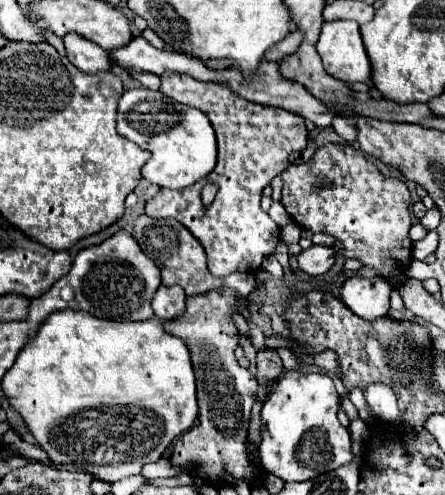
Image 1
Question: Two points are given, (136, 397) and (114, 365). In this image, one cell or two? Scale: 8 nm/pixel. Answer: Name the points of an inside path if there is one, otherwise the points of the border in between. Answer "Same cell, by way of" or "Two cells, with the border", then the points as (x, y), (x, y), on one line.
Same cell, by way of (130, 380)

